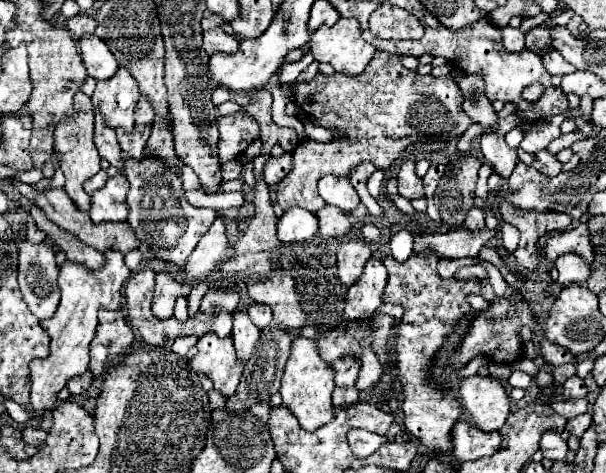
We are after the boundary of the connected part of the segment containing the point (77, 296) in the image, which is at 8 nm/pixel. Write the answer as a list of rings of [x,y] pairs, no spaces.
[[[115,250],[105,253],[105,266],[97,272],[85,270],[73,262],[65,262],[59,270],[59,290],[61,302],[53,318],[41,322],[41,326],[51,336],[49,356],[45,360],[37,360],[31,364],[31,398],[25,404],[29,412],[33,412],[33,420],[41,420],[43,412],[53,408],[57,402],[57,392],[65,386],[71,376],[83,374],[89,366],[89,344],[97,332],[97,312],[101,306],[113,306],[113,310],[121,304],[121,290],[131,272],[125,266],[124,256]]]

